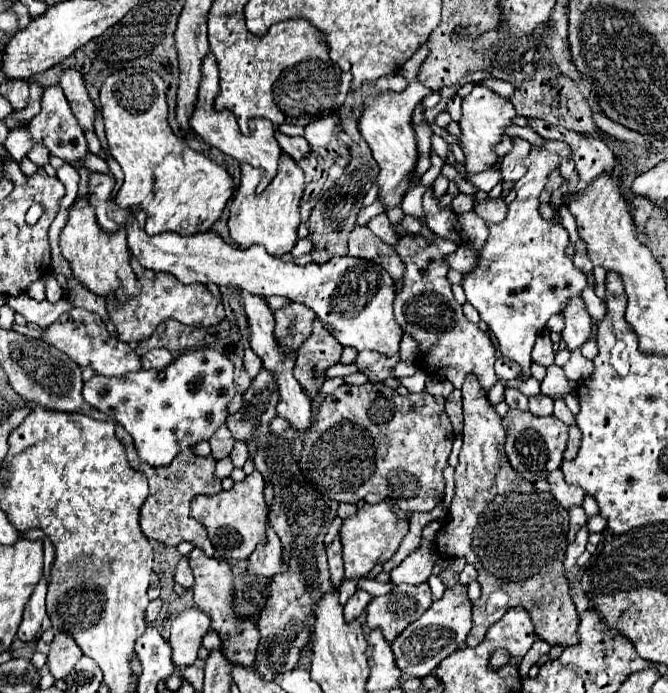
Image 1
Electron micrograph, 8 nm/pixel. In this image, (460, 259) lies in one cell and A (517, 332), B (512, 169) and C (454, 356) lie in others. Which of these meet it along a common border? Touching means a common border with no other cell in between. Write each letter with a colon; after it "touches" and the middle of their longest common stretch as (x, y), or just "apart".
A: touches (473, 264)
B: apart
C: touches (447, 255)

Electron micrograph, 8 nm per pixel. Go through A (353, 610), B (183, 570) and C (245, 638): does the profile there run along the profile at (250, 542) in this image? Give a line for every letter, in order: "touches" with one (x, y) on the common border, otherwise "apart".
A: apart
B: apart
C: touches (221, 558)

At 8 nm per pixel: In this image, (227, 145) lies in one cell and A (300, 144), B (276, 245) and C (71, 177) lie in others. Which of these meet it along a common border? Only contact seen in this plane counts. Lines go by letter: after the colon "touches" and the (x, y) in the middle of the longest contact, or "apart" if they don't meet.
A: touches (278, 142)
B: touches (272, 178)
C: apart

